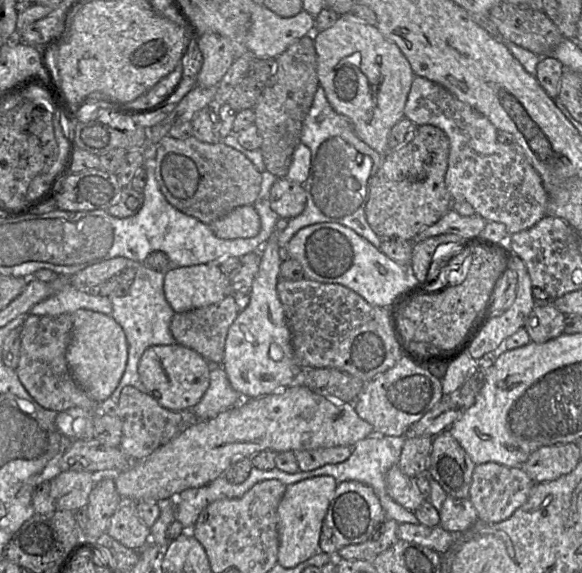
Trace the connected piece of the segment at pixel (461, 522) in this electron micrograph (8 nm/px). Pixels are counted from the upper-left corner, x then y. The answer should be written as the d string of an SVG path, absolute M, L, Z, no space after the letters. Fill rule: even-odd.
M449 495L439 509L439 516L439 526L453 534L467 530L478 520L477 511L469 499Z

